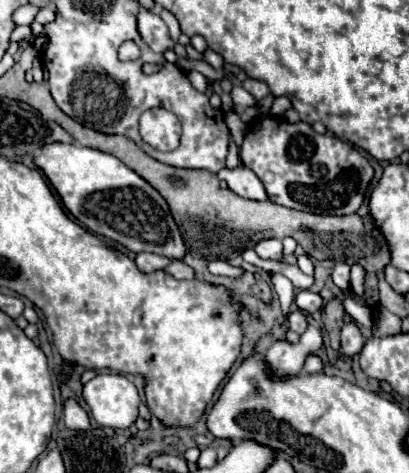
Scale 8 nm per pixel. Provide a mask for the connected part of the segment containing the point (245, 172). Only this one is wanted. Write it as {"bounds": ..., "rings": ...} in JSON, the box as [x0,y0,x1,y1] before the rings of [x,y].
{"bounds":[218,167,268,201],"rings":[[[236,167],[236,169],[222,169],[218,171],[218,179],[224,179],[228,183],[228,187],[244,197],[244,199],[254,199],[254,201],[268,201],[266,189],[262,185],[262,181],[254,175],[254,171],[250,171],[248,167]]]}

